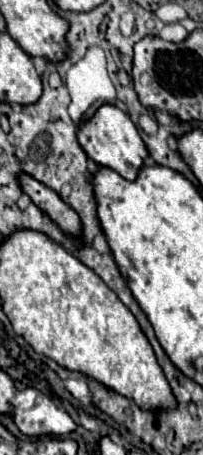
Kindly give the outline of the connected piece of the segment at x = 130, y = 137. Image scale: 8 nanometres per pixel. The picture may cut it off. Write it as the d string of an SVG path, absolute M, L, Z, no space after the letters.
M105 103L101 105L91 119L83 121L83 125L77 127L77 139L79 145L83 147L83 151L97 163L103 167L109 167L113 171L117 171L121 177L133 181L147 157L147 147L141 141L141 135L135 127L135 123L129 119L129 115L119 109L117 105Z

